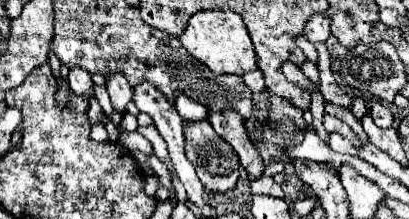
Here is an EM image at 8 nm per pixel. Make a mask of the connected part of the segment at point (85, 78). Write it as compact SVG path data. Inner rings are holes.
M71 68L69 70L69 76L67 76L67 82L71 86L71 90L75 94L89 94L93 96L93 80L91 80L91 74L81 70L81 68Z

